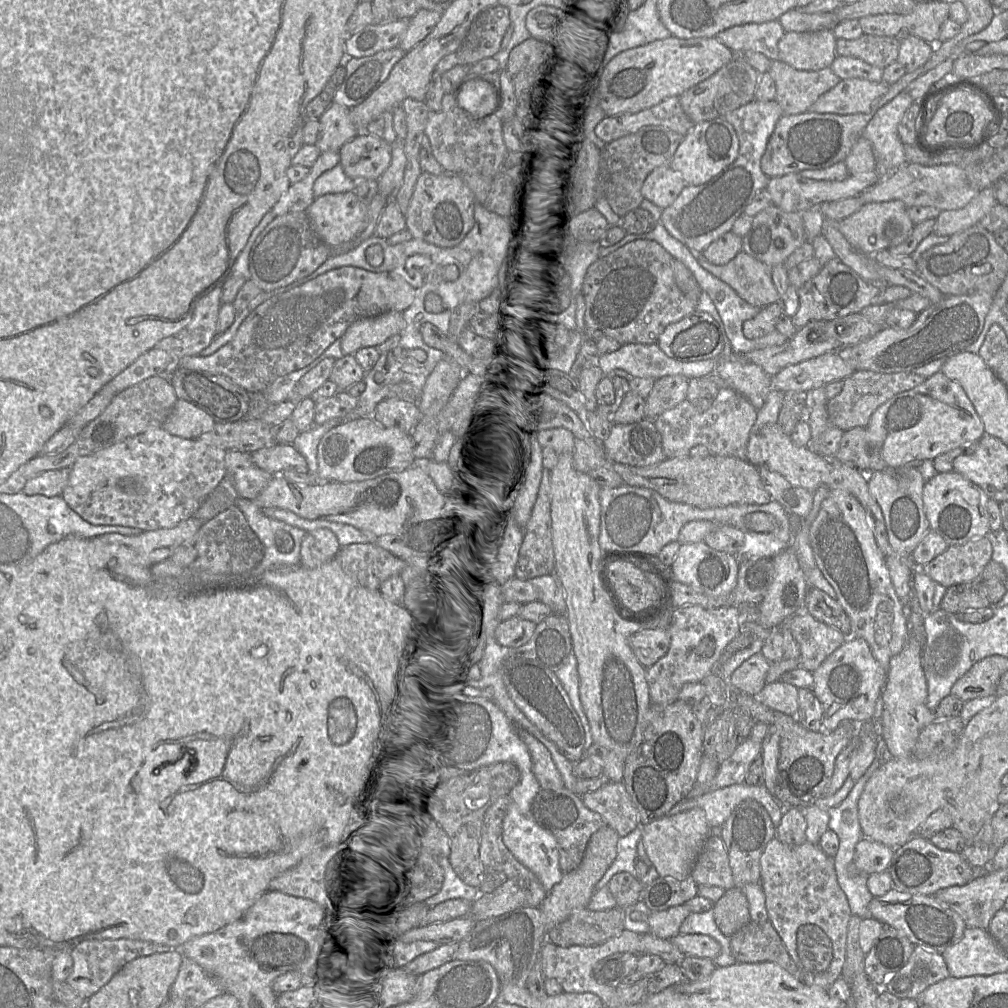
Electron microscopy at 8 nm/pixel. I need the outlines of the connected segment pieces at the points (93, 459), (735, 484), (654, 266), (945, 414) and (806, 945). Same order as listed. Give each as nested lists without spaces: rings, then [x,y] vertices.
[[[161,426],[127,438],[93,454],[79,457],[71,466],[62,497],[85,520],[95,525],[119,525],[151,531],[171,528],[192,517],[206,497],[226,476],[227,451],[199,439],[170,434]]]
[[[710,454],[704,458],[691,456],[665,459],[652,466],[631,466],[607,459],[624,483],[652,489],[664,498],[702,509],[735,504],[767,504],[773,499],[765,490],[758,467],[735,457]]]
[[[637,239],[625,244],[605,257],[600,257],[597,261],[595,261],[589,267],[585,278],[586,304],[584,323],[589,337],[595,341],[598,341],[601,337],[609,337],[618,341],[622,346],[626,344],[657,344],[659,336],[668,325],[678,322],[684,317],[692,314],[697,308],[697,303],[689,300],[678,288],[674,280],[673,260],[675,260],[675,258],[658,242],[648,239]]]
[[[941,371],[879,406],[866,429],[871,435],[871,445],[880,449],[887,468],[900,468],[914,460],[933,460],[964,444],[979,441],[986,433],[962,386]]]
[[[774,837],[760,857],[760,884],[765,894],[769,921],[800,970],[802,982],[808,986],[828,989],[842,973],[846,958],[848,923],[852,915],[847,897],[837,880],[834,859],[827,856],[819,845],[805,841],[798,846],[789,846]]]

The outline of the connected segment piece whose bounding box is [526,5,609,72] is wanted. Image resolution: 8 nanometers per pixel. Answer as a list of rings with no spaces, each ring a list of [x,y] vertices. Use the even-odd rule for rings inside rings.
[[[539,5],[530,10],[526,27],[531,36],[553,45],[568,61],[596,71],[609,49],[607,35],[596,25],[564,9]]]

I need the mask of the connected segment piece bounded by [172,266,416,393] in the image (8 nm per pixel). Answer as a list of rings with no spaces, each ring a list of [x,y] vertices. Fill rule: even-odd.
[[[355,266],[329,270],[290,289],[261,291],[248,305],[249,315],[230,342],[209,356],[187,356],[177,360],[172,370],[184,368],[209,372],[230,378],[250,393],[262,391],[277,378],[304,368],[319,358],[356,320],[388,311],[404,311],[413,303],[415,291],[416,288],[397,272],[375,273]]]

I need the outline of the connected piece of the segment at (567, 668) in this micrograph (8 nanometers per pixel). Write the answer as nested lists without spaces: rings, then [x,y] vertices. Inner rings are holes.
[[[572,650],[566,663],[559,669],[553,671],[564,690],[568,694],[572,707],[577,713],[584,730],[584,749],[587,750],[593,743],[590,725],[583,710],[579,696],[579,676],[577,672],[577,659]]]

